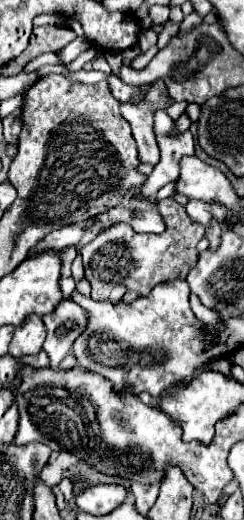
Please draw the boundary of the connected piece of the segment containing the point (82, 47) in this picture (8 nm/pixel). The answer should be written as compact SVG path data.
M79 36L77 40L73 40L69 46L65 46L65 48L61 50L61 62L63 62L63 64L73 62L73 60L75 60L81 52L85 52L89 46L91 46L91 42L89 42L85 36L83 36L83 38Z

